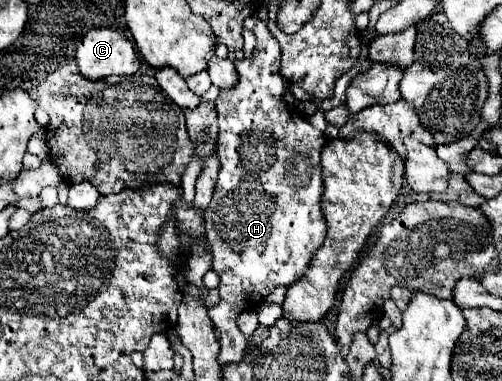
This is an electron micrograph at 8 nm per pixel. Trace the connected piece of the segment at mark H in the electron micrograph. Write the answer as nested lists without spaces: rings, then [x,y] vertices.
[[[257,16],[253,34],[257,38],[257,54],[245,56],[243,60],[235,60],[239,84],[235,88],[221,90],[215,102],[219,114],[217,156],[221,160],[221,170],[213,198],[205,208],[205,230],[213,250],[211,268],[219,274],[219,302],[209,308],[209,318],[213,318],[213,324],[219,330],[221,364],[239,362],[247,350],[249,340],[237,328],[239,312],[263,302],[265,296],[269,296],[277,286],[289,286],[297,278],[301,278],[311,262],[311,256],[323,244],[327,234],[325,216],[321,212],[323,180],[319,168],[321,148],[327,138],[323,132],[311,126],[297,110],[291,110],[287,104],[283,104],[281,96],[287,92],[287,82],[279,74],[281,46]]]

